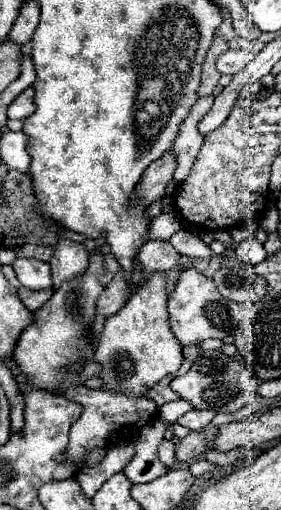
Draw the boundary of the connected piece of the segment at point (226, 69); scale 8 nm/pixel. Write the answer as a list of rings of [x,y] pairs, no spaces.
[[[228,49],[226,53],[222,53],[216,59],[216,69],[224,75],[234,75],[234,73],[242,71],[250,63],[250,59],[252,57],[242,49]]]

